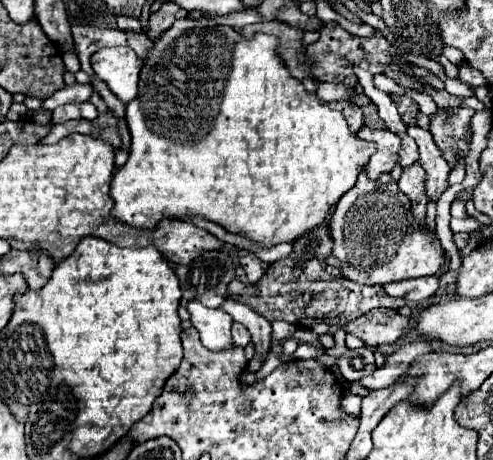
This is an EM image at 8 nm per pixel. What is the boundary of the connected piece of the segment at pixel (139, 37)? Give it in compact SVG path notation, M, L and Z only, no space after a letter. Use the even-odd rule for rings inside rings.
M127 32L127 40L129 40L129 46L135 50L135 54L141 60L147 60L147 54L155 42L149 40L143 32Z

